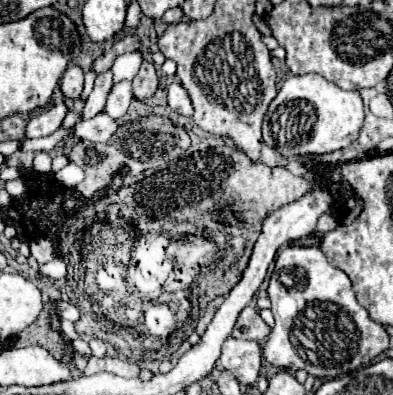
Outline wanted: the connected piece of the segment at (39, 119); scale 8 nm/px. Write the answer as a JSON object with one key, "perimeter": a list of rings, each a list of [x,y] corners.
{"perimeter":[[[62,102],[62,104],[54,104],[48,110],[32,116],[26,126],[26,138],[42,138],[42,136],[54,134],[62,126],[62,120],[66,118],[68,110],[70,110],[68,104]]]}

